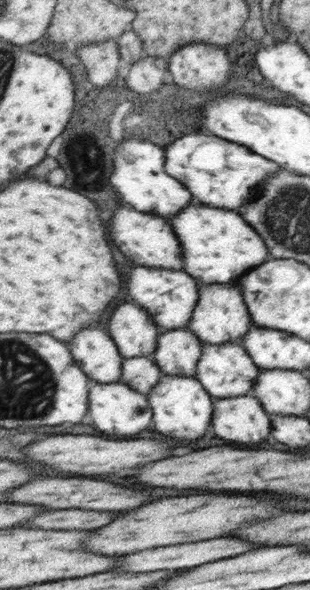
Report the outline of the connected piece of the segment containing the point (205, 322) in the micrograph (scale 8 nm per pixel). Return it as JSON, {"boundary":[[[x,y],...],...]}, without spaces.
{"boundary":[[[202,284],[198,288],[199,300],[190,320],[189,331],[195,333],[203,344],[239,343],[253,327],[253,318],[247,308],[245,297],[238,286],[229,284]]]}

